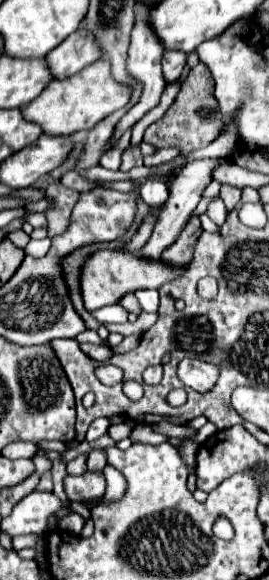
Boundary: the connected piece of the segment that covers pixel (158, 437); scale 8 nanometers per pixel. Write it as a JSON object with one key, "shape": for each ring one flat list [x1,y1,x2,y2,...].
{"shape":[[137,424,143,426,136,426,130,435,130,440,135,443,150,443,151,445,161,444,168,440,168,436,156,433,148,424]]}

